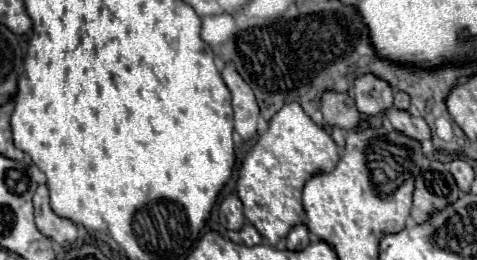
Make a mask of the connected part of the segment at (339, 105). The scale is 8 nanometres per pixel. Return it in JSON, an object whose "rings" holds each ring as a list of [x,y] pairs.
{"rings":[[[326,92],[322,96],[322,114],[324,114],[324,130],[330,132],[332,128],[352,130],[360,124],[360,112],[354,106],[354,100],[348,94]]]}

